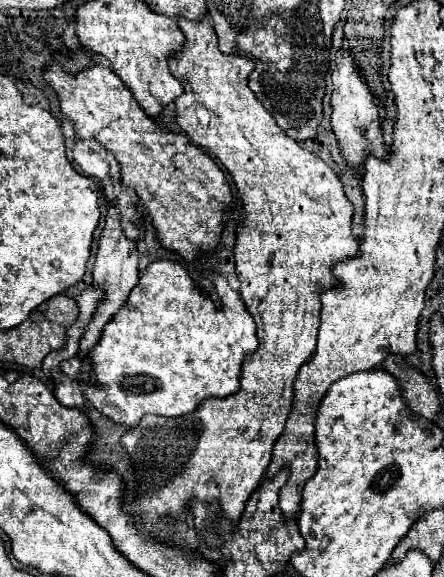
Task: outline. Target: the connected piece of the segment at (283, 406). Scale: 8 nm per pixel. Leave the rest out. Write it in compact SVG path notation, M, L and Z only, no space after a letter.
M210 18L200 22L178 20L178 26L186 36L186 44L182 54L178 54L176 60L170 60L174 78L184 86L184 94L176 100L176 124L190 136L192 144L210 152L236 182L244 224L238 228L234 258L242 302L256 322L258 348L244 358L238 392L226 398L208 398L196 412L180 418L148 414L136 428L130 428L122 436L122 446L134 462L138 480L138 498L132 510L142 512L150 524L156 524L164 514L186 516L192 498L220 502L226 516L236 522L248 496L262 482L274 442L282 434L286 418L292 412L292 384L298 370L316 350L322 306L320 294L340 286L332 268L342 260L358 256L360 238L352 234L354 212L338 176L314 152L304 150L296 140L286 136L278 128L274 116L248 88L248 74L254 70L254 62L244 56L224 56L218 50L218 36Z

